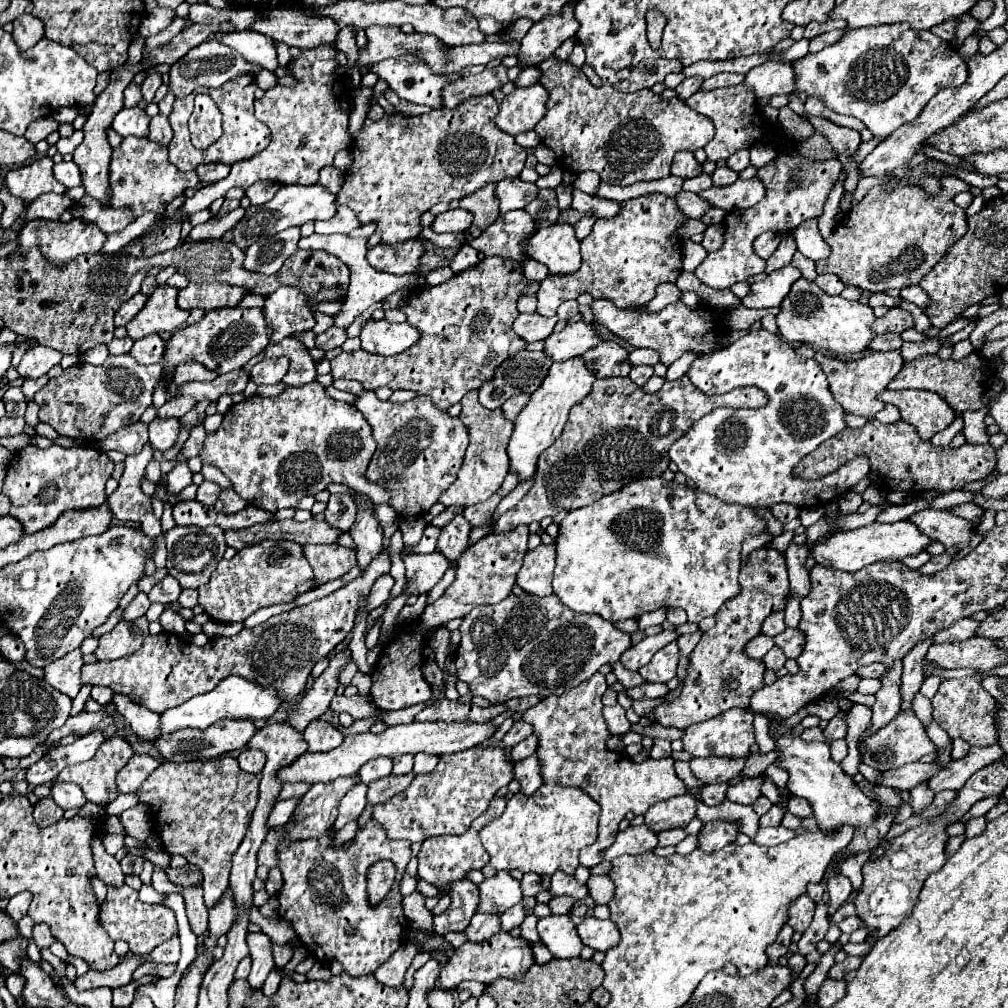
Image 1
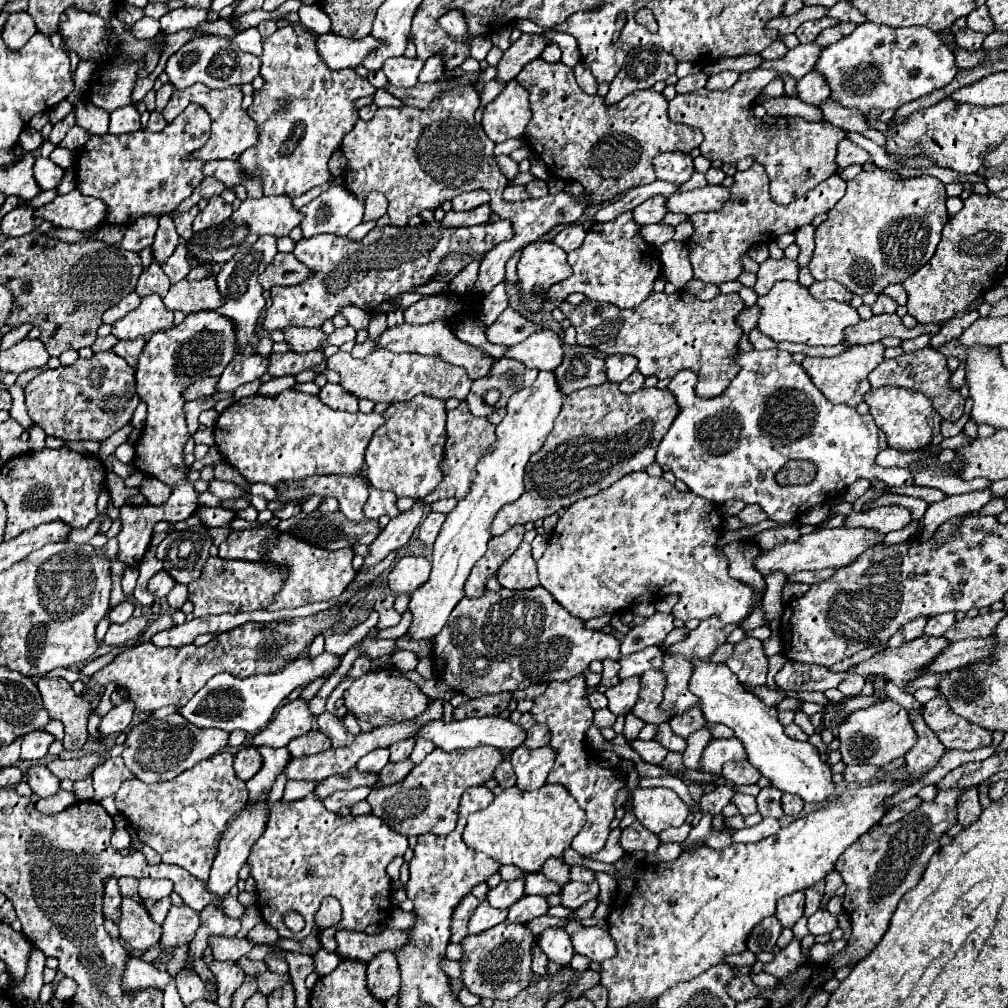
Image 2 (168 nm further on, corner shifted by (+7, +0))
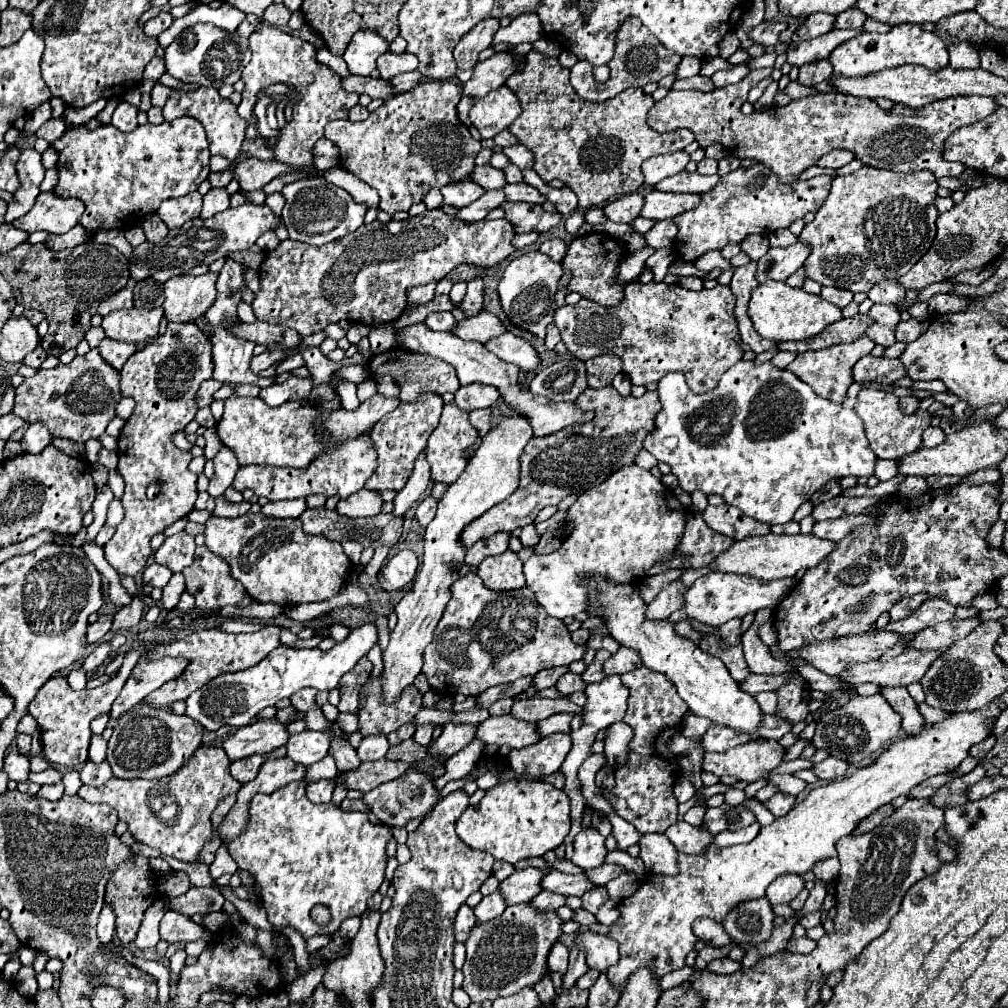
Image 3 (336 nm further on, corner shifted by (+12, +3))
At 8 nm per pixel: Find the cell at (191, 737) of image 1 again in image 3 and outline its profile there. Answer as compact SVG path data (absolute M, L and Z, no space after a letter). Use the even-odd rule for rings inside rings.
M141 703L127 711L113 727L107 761L111 763L113 775L119 779L161 779L177 773L185 759L201 747L203 731L205 727L187 715L175 715L171 711Z

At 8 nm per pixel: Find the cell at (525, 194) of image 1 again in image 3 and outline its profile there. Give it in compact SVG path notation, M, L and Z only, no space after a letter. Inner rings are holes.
M507 183L503 187L503 191L509 201L527 201L527 203L543 203L545 201L545 197L527 183L515 183L515 185Z

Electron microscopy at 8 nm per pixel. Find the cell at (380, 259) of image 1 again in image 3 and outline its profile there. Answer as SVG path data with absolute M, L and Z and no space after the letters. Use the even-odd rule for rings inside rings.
M431 209L425 215L409 217L405 221L373 221L369 225L361 225L357 231L345 235L343 239L331 241L321 247L303 245L287 239L281 241L277 249L265 253L265 261L259 269L261 291L255 295L253 313L259 321L291 327L299 331L299 335L303 337L319 333L329 323L337 323L339 319L349 319L353 323L357 321L367 327L377 327L379 323L395 321L405 311L409 289L427 285L431 281L439 281L461 263L491 267L507 259L515 251L515 247L511 245L513 235L513 225L507 219L483 219L475 223L465 223L457 221L451 215L445 215L441 209Z

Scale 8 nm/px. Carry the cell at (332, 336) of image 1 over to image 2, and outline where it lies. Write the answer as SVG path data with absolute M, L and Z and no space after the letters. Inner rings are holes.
M284 328L284 342L290 346L292 352L302 354L310 350L318 350L318 346L326 340L324 332L320 328Z

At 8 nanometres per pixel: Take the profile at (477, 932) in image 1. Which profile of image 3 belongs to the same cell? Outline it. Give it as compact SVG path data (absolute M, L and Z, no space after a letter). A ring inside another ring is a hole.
M491 893L487 897L483 897L483 901L473 909L475 911L475 917L477 917L477 923L485 923L485 921L491 921L495 917L499 917L503 911L505 911L505 901L499 893Z

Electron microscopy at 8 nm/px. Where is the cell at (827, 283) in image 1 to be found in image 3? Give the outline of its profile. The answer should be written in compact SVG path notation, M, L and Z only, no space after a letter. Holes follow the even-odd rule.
M823 287L819 297L833 303L833 305L837 305L837 307L841 307L841 309L853 301L851 291L843 291L843 289L837 289L837 287Z

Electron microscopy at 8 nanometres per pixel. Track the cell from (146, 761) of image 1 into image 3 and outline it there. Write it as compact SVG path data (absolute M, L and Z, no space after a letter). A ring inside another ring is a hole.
M107 759L103 763L93 763L87 761L85 767L81 769L81 781L83 785L91 785L91 787L101 787L103 783L107 783L113 777L111 765L107 763Z

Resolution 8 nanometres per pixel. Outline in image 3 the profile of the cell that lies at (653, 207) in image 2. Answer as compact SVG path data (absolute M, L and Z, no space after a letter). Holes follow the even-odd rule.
M641 193L623 195L623 197L607 203L603 207L603 211L607 213L607 217L611 221L617 221L617 223L633 223L641 215L643 203L645 203L645 197Z

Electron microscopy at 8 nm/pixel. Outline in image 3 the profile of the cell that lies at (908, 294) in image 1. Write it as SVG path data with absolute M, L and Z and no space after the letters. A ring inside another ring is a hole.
M883 281L879 285L875 285L867 297L873 301L873 303L899 303L903 297L905 297L905 289L897 283L897 281Z

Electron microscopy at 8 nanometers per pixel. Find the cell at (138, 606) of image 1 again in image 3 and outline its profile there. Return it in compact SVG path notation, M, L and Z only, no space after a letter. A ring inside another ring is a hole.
M109 613L99 615L99 619L93 625L89 625L89 629L87 629L87 641L97 643L99 639L103 639L111 629L111 621L113 621L113 615L109 615Z

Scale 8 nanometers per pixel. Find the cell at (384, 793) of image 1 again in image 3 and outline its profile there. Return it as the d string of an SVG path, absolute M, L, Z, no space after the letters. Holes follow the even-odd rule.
M407 739L403 743L399 743L397 747L391 747L385 755L385 759L389 761L405 761L405 763L415 763L419 759L423 759L423 755L427 755L427 747L419 747L413 739Z

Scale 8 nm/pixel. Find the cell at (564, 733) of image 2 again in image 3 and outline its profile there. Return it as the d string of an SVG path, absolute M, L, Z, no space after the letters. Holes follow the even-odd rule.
M595 827L581 829L581 833L573 841L573 847L575 847L575 853L571 861L583 869L599 867L607 855L605 837Z

